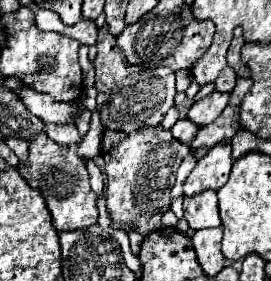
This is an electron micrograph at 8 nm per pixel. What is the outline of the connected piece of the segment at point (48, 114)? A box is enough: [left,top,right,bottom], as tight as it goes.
[18,83,82,123]

